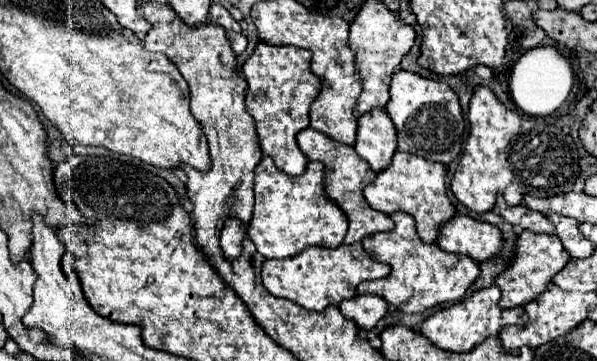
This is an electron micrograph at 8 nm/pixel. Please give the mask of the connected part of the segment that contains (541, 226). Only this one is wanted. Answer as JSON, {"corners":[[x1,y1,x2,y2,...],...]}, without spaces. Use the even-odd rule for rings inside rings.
{"corners":[[525,210,523,216,521,216,521,222,519,226,523,230,531,230,531,232,545,232,545,234,555,234,555,226,547,220,545,214,541,212,531,212,531,210]]}

